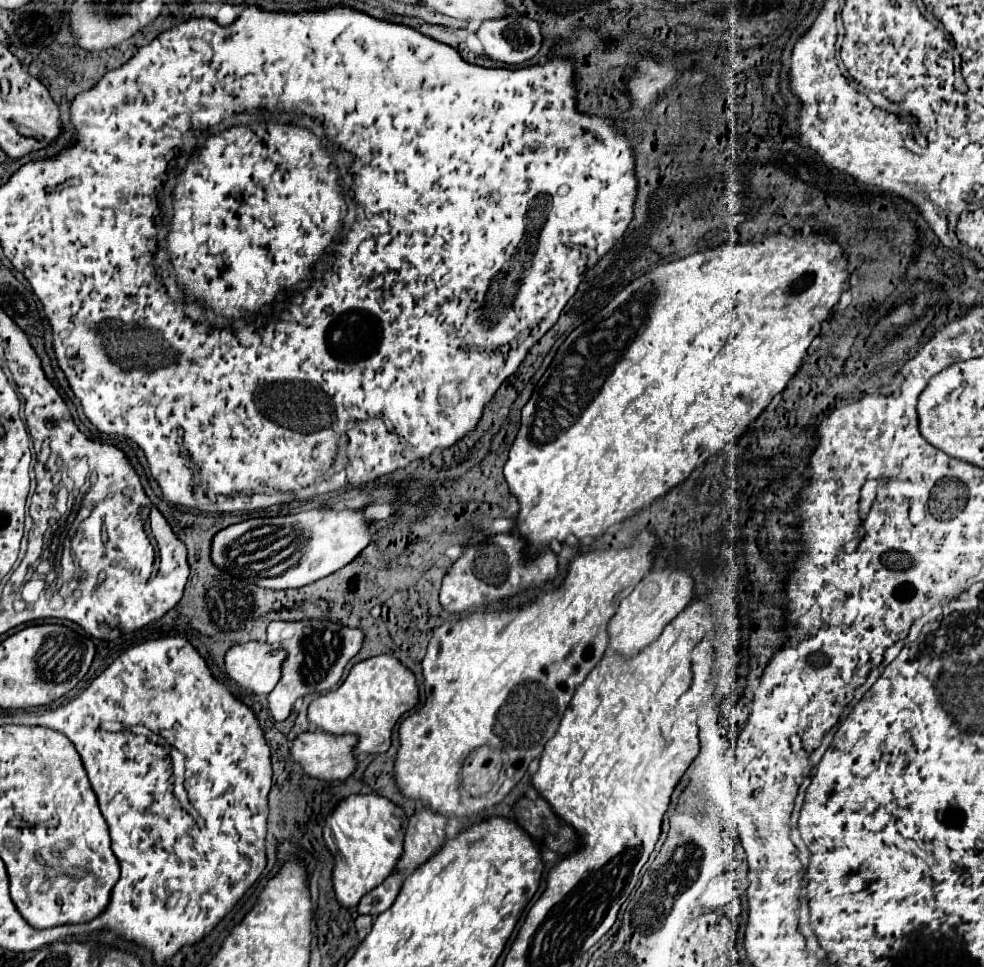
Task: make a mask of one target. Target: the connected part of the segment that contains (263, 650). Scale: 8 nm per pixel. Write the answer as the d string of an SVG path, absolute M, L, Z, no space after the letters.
M242 643L226 653L226 671L242 689L268 695L282 677L286 651L268 643Z

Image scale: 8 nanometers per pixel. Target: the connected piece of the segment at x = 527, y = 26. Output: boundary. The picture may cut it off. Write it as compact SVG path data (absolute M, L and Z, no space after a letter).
M508 15L498 21L484 21L482 27L478 29L476 37L484 45L484 53L494 59L502 61L508 65L520 65L524 61L530 61L542 47L542 35L540 35L540 25L528 17L514 17Z

